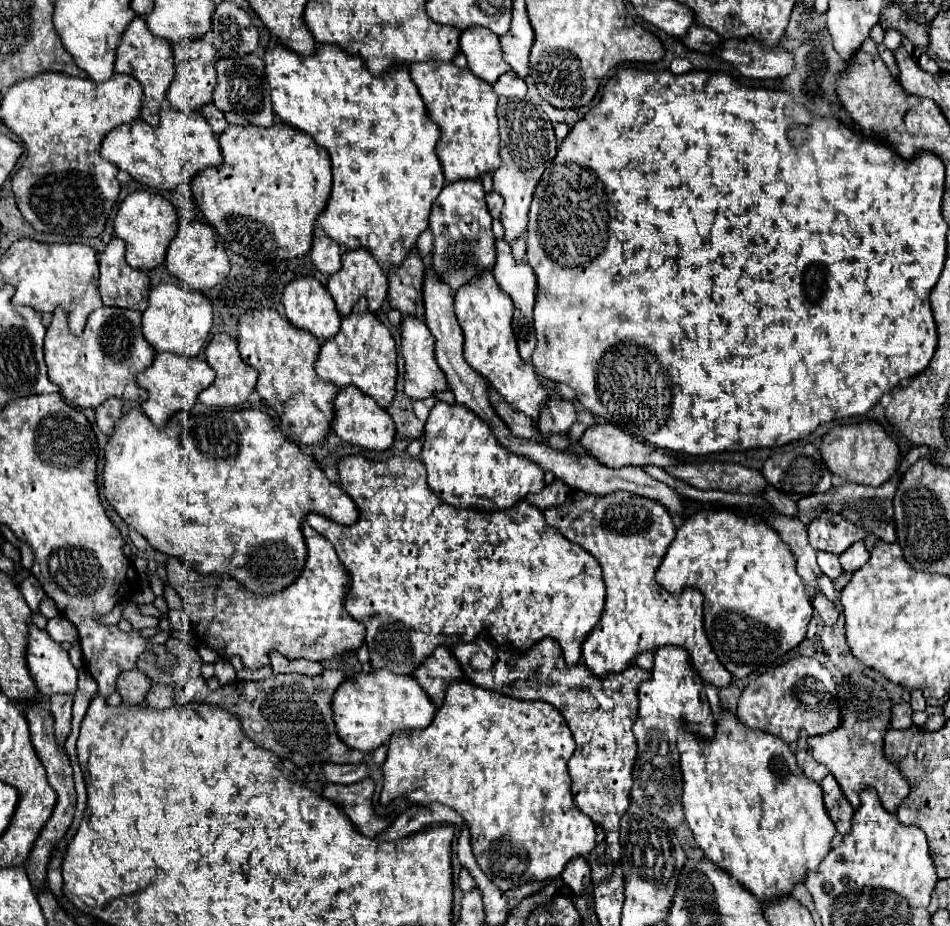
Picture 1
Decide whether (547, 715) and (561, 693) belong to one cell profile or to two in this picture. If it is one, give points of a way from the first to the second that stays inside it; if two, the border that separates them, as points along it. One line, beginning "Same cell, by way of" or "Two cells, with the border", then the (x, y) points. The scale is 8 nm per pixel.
Two cells, with the border (474, 684), (515, 699), (546, 701), (563, 714), (576, 743), (575, 752), (568, 762), (569, 775), (572, 779), (572, 791)

